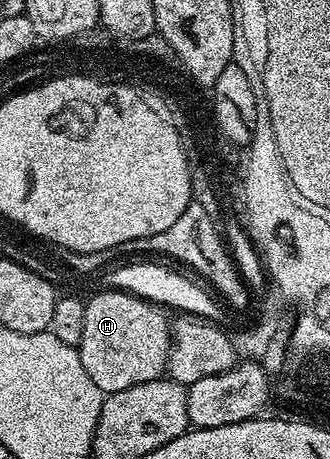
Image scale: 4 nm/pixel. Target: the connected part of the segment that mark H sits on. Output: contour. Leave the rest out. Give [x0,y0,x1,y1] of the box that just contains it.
[77,290,171,394]

